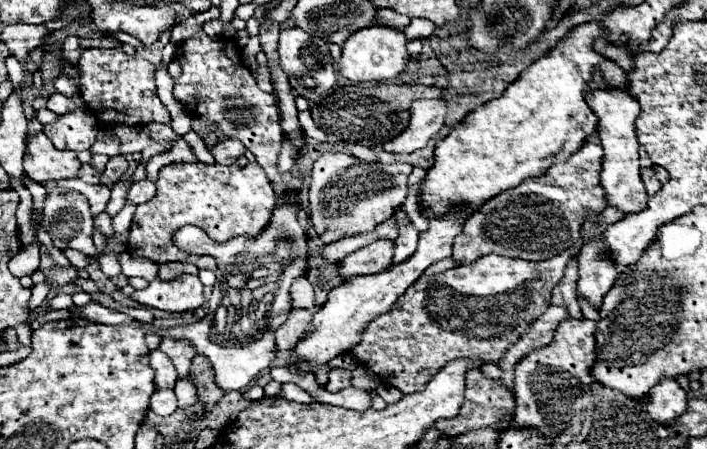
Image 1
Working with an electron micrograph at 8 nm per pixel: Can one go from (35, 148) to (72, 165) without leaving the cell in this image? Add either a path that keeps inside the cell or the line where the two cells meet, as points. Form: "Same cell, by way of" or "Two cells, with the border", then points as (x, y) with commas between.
Same cell, by way of (54, 166), (68, 163)

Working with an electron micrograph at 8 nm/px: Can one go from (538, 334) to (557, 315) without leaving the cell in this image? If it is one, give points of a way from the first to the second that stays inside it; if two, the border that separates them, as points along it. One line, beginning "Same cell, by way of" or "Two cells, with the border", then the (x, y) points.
Same cell, by way of (548, 326)

